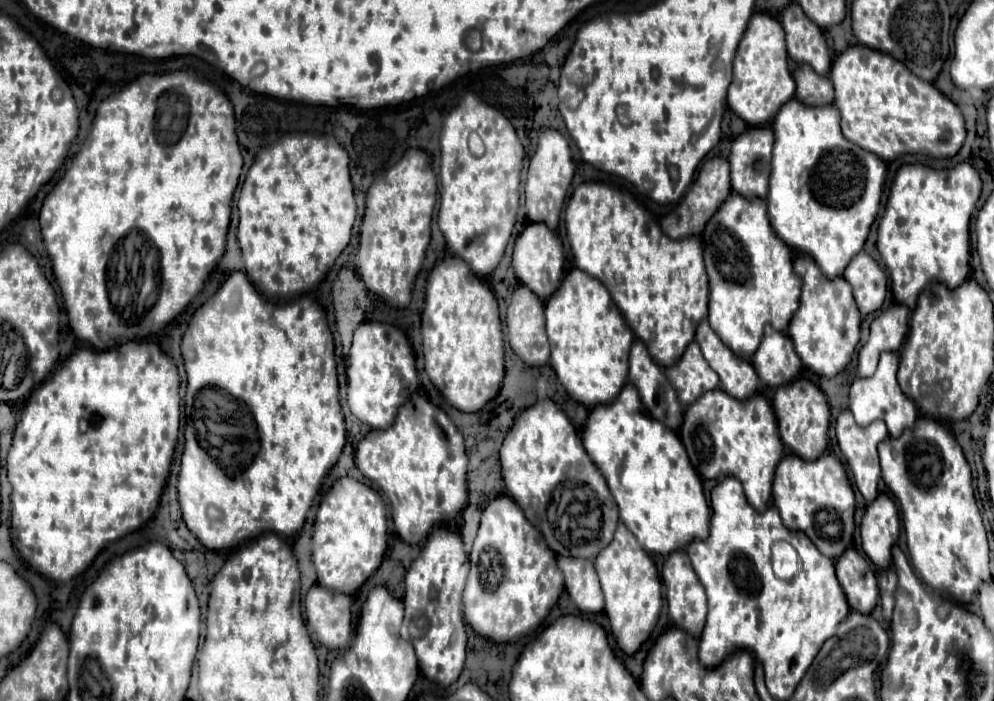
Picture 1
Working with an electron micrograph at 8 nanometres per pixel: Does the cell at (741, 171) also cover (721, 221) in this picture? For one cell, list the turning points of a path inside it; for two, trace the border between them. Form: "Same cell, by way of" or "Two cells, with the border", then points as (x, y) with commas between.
Two cells, with the border (733, 191), (736, 194), (740, 194), (740, 196), (743, 196), (747, 199), (761, 198), (762, 200), (765, 200)

